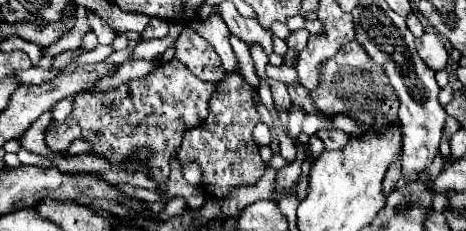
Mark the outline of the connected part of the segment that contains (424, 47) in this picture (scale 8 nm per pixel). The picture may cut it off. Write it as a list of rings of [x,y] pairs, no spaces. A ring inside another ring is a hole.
[[[425,32],[419,40],[417,40],[417,50],[423,58],[423,62],[433,70],[439,72],[447,66],[449,62],[449,54],[441,42],[441,38],[435,32]]]

